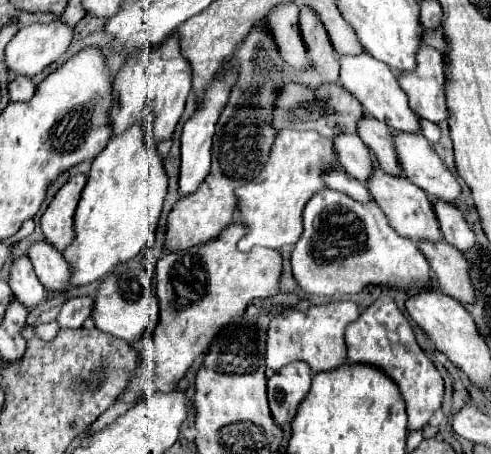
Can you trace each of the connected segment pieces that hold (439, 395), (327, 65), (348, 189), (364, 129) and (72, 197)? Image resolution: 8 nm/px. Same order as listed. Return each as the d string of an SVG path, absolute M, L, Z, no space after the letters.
M391 296L377 298L353 324L347 326L345 342L349 362L375 364L397 382L407 404L409 428L423 428L433 416L433 412L441 406L445 384L431 358L417 344L415 330L403 316L403 312L397 308L395 300Z
M303 6L301 14L299 14L299 26L301 26L301 34L307 44L315 70L305 72L305 74L285 70L289 80L307 84L311 88L337 82L339 68L341 68L337 62L339 54L333 50L333 44L329 42L329 34L325 34L325 26L321 26L321 18L317 18L317 14L313 14L313 10L309 10L309 6Z
M337 168L333 170L333 174L325 176L325 182L329 184L329 188L341 190L343 194L349 194L351 198L357 198L357 202L373 200L373 196L369 194L369 188L365 184L361 184L359 180L355 180L353 176L349 176L345 172L339 172Z
M365 118L359 122L359 136L377 156L381 170L385 170L387 174L401 176L401 166L399 166L395 150L393 150L395 134L397 132L393 132L389 126L385 126L383 122L379 122L375 118Z
M73 174L69 182L55 194L53 202L41 216L41 230L51 246L59 252L73 242L73 212L77 210L77 202L81 200L81 190L85 188L85 176Z

